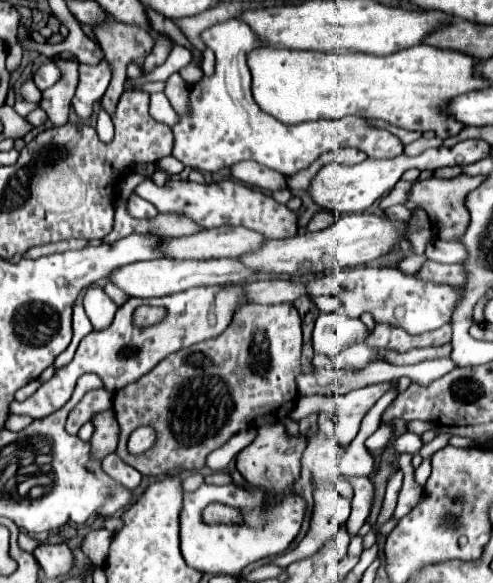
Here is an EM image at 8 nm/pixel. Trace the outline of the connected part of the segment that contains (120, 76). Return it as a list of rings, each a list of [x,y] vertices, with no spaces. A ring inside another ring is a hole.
[[[107,17],[107,21],[99,27],[93,27],[97,39],[99,39],[99,45],[105,53],[105,61],[111,65],[111,81],[109,81],[109,87],[105,91],[105,97],[101,99],[101,105],[103,109],[113,117],[113,111],[115,111],[115,105],[121,97],[121,93],[125,91],[123,85],[125,85],[125,67],[131,63],[131,61],[139,61],[143,59],[155,45],[155,37],[147,31],[147,29],[141,29],[137,25],[125,25],[125,23],[119,23],[115,21],[113,17]]]

